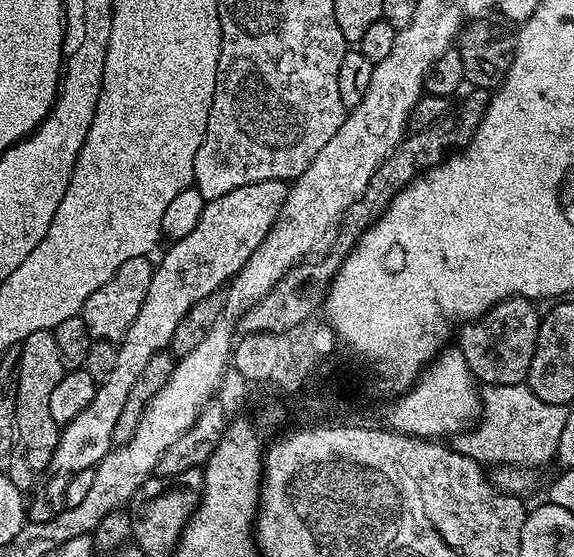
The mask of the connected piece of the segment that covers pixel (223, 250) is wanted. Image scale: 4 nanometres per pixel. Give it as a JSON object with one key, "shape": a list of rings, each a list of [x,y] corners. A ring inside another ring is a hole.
{"shape":[[[264,180],[239,186],[239,190],[223,194],[223,198],[206,200],[198,225],[186,237],[174,239],[169,244],[169,253],[161,261],[156,261],[139,318],[131,322],[131,330],[127,330],[124,340],[120,341],[119,359],[111,374],[98,383],[91,406],[61,428],[61,437],[49,463],[54,473],[72,474],[88,468],[96,469],[97,463],[114,447],[115,422],[119,422],[123,402],[127,402],[127,394],[131,394],[131,386],[135,386],[147,362],[172,345],[175,326],[183,322],[187,310],[191,310],[195,302],[220,293],[245,265],[247,258],[255,254],[259,242],[267,238],[288,193],[286,181]]]}

